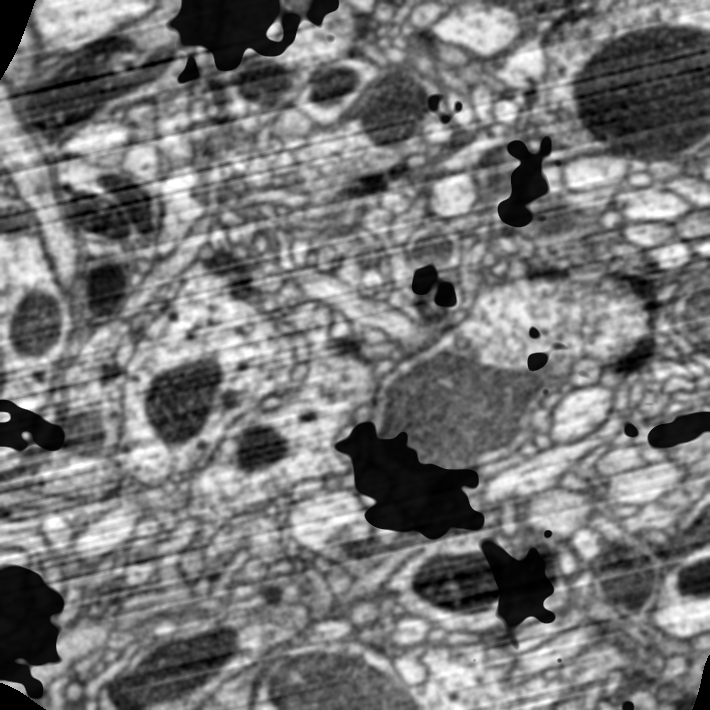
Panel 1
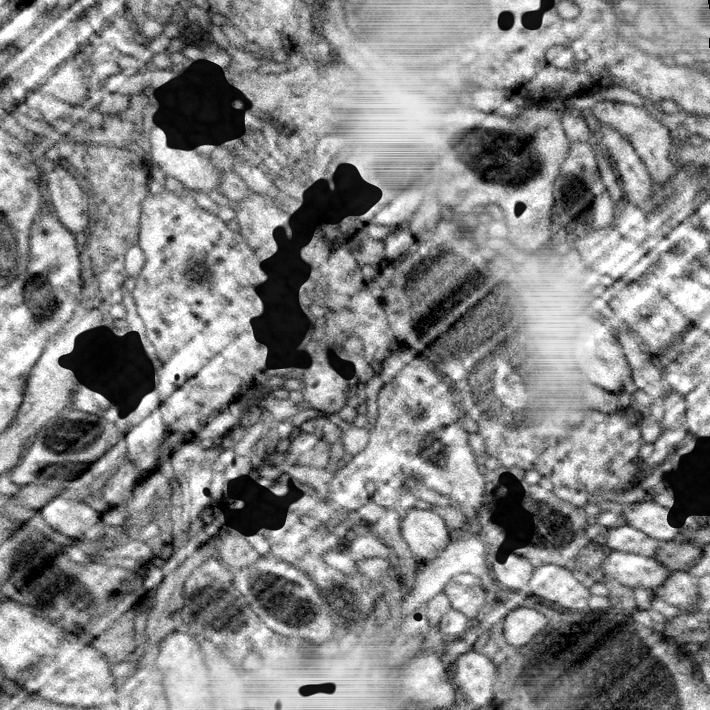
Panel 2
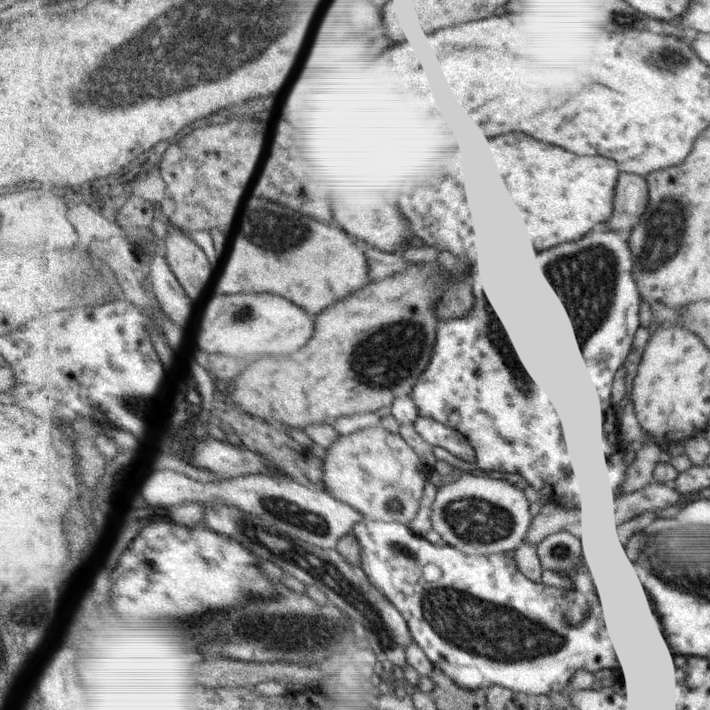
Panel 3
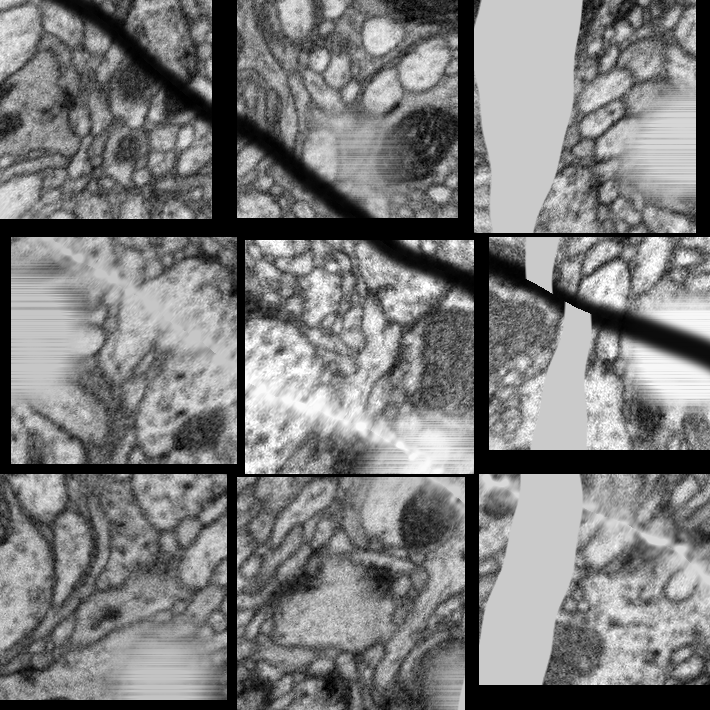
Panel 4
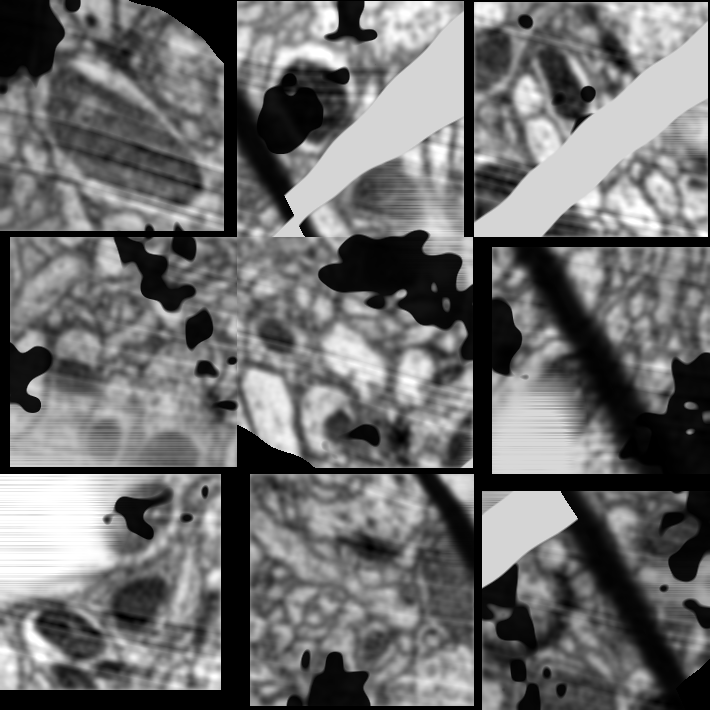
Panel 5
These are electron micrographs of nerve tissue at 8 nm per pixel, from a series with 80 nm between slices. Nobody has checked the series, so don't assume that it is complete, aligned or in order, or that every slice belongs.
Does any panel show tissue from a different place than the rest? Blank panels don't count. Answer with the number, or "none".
3

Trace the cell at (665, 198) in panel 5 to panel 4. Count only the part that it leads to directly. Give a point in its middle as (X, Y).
(596, 123)

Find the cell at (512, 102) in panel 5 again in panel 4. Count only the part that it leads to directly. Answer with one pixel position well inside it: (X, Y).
(384, 90)

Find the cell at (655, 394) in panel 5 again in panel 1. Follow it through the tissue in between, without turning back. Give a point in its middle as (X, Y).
(262, 533)

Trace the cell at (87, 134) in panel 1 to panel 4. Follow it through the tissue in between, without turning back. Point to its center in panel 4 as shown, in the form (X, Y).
(18, 196)

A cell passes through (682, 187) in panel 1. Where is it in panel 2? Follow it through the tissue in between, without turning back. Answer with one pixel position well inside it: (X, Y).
(680, 588)

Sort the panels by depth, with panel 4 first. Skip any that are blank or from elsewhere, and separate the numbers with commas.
4, 2, 1, 5

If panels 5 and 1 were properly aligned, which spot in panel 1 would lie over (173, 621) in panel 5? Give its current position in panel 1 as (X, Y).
(135, 296)

